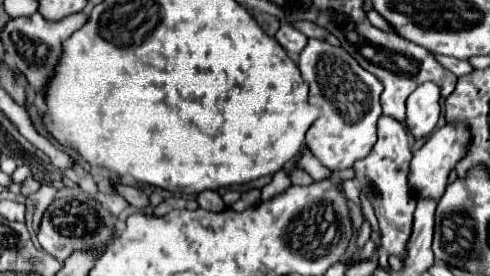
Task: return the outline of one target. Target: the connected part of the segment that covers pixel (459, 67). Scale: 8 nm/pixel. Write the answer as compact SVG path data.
M436 56L436 58L442 62L444 68L448 68L456 76L466 76L466 74L470 74L474 70L468 60L454 60L450 56Z

